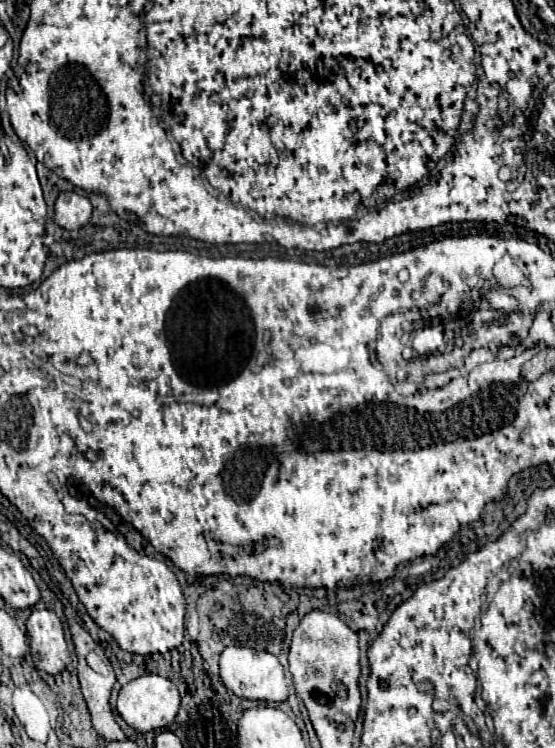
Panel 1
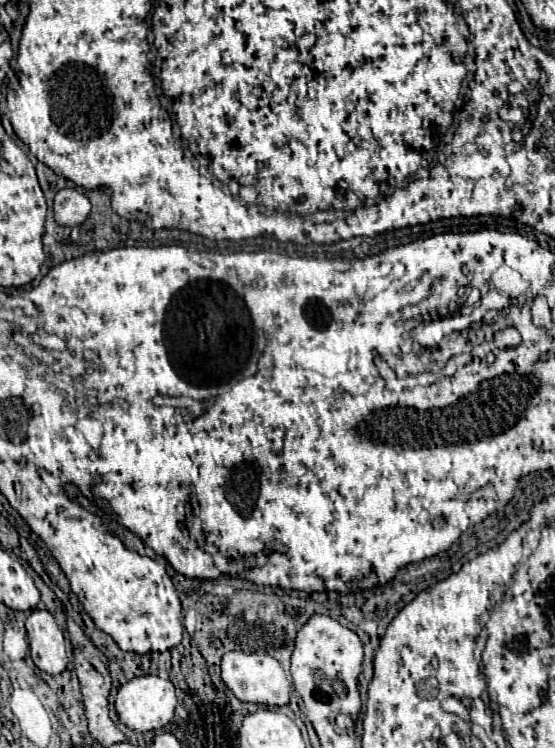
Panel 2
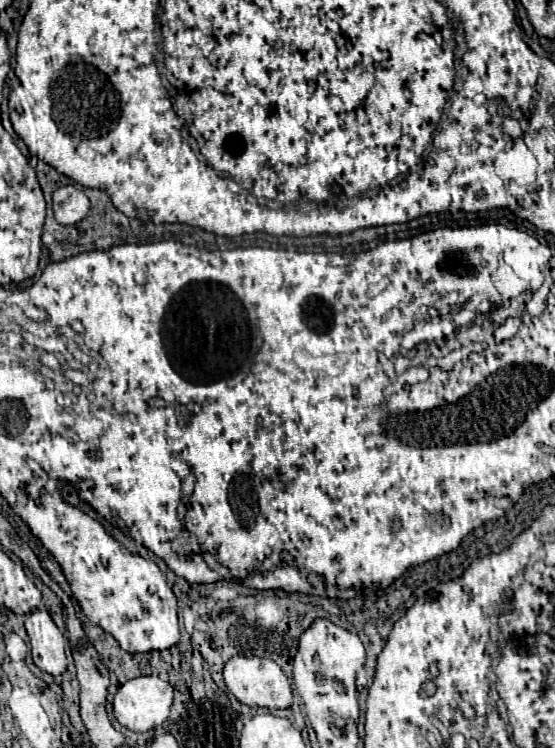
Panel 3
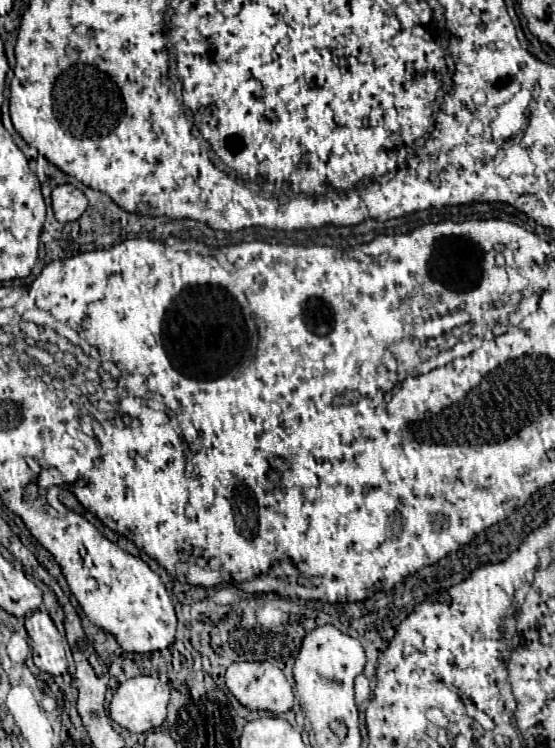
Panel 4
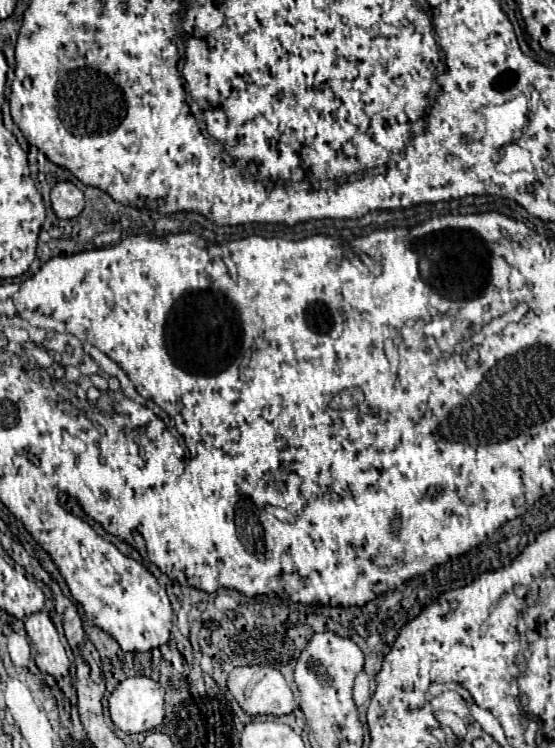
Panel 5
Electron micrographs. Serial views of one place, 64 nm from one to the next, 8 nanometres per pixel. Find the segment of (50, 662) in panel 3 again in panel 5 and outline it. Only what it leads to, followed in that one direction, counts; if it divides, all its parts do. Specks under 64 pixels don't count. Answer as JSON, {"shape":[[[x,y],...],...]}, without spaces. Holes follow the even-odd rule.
{"shape":[[[36,612],[24,620],[25,631],[36,648],[36,666],[54,678],[68,676],[70,660],[58,638],[58,632],[46,612]]]}

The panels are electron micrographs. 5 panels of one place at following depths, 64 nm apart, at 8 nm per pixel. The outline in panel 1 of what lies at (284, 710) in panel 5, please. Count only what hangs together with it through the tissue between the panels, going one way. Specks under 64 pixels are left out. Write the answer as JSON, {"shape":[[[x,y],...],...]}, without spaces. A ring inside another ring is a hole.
{"shape":[[[228,646],[220,656],[220,678],[236,696],[246,700],[264,700],[270,704],[280,704],[288,698],[288,684],[284,680],[284,670],[276,656],[268,652],[256,652],[252,648]]]}

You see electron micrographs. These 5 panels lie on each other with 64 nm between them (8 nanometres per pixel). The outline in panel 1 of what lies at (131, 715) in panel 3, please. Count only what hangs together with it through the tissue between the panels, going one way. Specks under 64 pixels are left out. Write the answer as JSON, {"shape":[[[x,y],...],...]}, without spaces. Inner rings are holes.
{"shape":[[[144,674],[136,680],[130,680],[126,686],[120,688],[116,710],[122,716],[122,720],[134,730],[150,732],[150,730],[168,726],[174,720],[178,706],[180,706],[180,694],[178,694],[176,684],[172,684],[168,678],[158,676],[158,674]]]}

